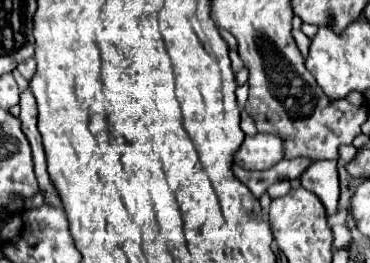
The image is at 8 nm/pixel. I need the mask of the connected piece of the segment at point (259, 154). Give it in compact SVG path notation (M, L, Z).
M273 134L245 136L245 142L235 154L235 164L245 170L269 170L279 160L283 160L283 144Z

